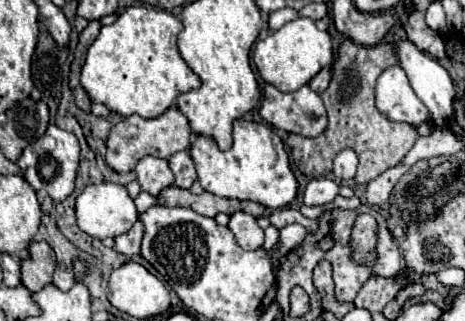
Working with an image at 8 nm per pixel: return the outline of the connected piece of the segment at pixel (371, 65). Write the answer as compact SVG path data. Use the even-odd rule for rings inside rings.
M344 39L340 49L338 49L338 59L334 61L332 69L332 81L326 93L322 93L322 101L328 109L328 119L330 125L328 129L310 139L302 135L288 135L286 145L290 147L292 159L296 167L308 175L308 177L320 177L320 175L330 175L332 173L332 161L340 153L340 149L354 149L360 165L356 173L356 183L370 183L372 175L380 175L386 171L386 167L398 165L404 155L412 149L412 145L418 139L416 127L410 125L400 125L388 121L384 115L378 113L374 105L374 83L378 75L390 67L396 65L398 57L394 53L392 43L378 43L374 47L364 47L356 45L350 39Z

